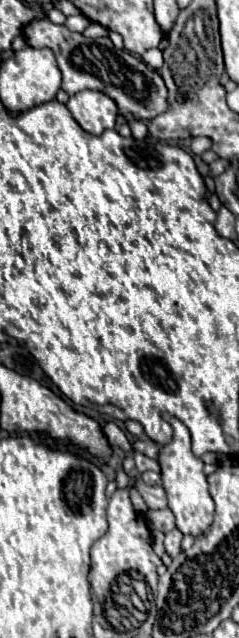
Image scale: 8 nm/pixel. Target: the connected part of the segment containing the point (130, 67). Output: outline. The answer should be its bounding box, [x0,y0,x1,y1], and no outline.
[24,18,168,120]

